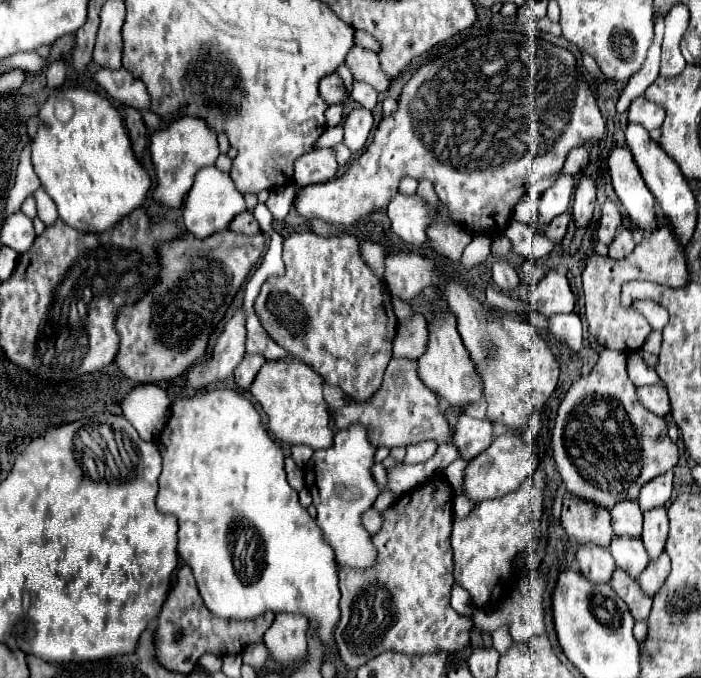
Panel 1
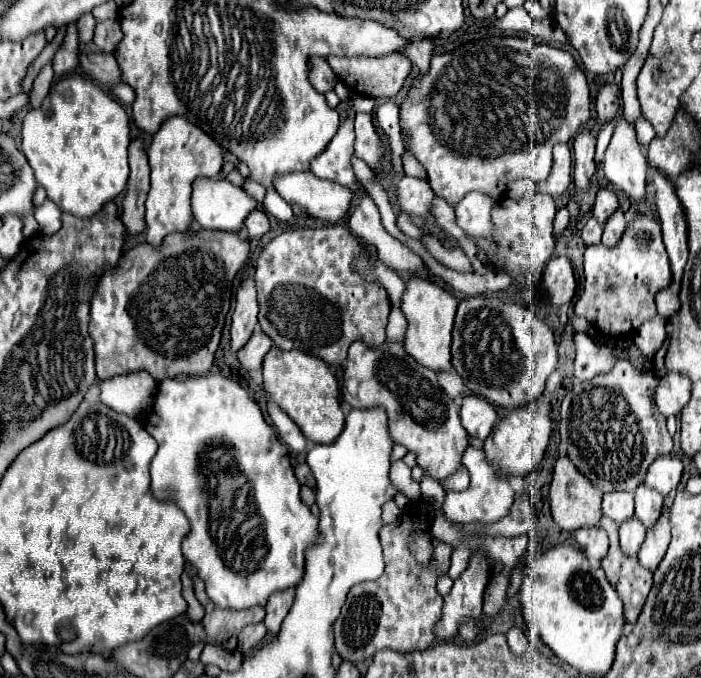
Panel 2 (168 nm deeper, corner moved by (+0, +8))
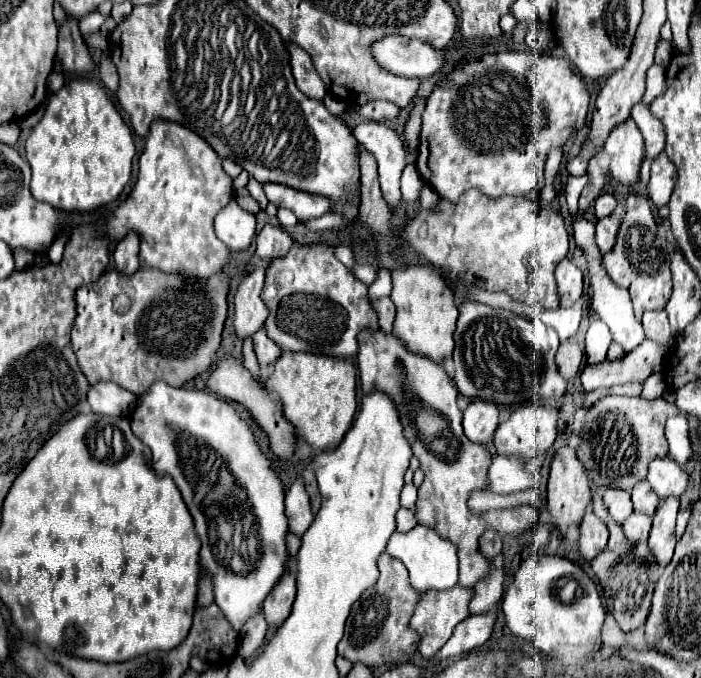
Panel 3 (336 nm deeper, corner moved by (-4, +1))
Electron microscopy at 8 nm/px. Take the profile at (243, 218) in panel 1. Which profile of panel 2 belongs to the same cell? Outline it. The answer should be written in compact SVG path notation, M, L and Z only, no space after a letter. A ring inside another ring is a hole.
M259 209L249 213L249 219L245 221L245 227L247 227L249 239L261 239L271 229L265 211L259 211Z

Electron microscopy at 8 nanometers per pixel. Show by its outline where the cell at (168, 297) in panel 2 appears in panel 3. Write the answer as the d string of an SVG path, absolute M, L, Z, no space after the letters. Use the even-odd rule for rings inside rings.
M141 266L137 274L131 276L121 274L115 268L107 270L95 284L85 284L75 292L77 318L71 330L71 342L81 370L91 384L111 380L137 396L145 394L157 380L165 380L171 386L183 386L207 372L215 360L227 318L227 294L229 276L225 272L213 274L205 282L197 282L197 278L187 278L185 274L167 274L149 266Z

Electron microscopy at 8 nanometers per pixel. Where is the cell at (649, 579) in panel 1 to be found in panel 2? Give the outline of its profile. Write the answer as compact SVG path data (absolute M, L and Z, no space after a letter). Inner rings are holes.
M671 491L667 497L665 497L665 505L663 505L663 511L661 511L661 517L657 519L657 523L647 531L647 537L639 549L639 563L649 569L649 571L655 571L657 565L661 563L663 555L667 553L667 545L669 545L669 539L671 539L671 525L669 525L669 511L671 511L671 505L673 505L673 499L675 499L675 491Z

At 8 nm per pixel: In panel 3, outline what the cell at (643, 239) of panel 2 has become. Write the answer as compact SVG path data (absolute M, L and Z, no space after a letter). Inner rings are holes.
M629 194L625 204L625 220L617 234L617 244L611 252L603 254L601 266L613 282L627 288L633 300L635 318L641 320L645 310L663 310L671 296L671 272L665 236L661 236L657 222L653 218L649 200L641 194Z

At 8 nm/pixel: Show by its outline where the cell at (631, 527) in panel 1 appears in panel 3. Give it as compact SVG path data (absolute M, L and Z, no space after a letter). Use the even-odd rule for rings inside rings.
M607 488L603 494L603 504L607 508L607 512L611 514L611 518L619 524L625 522L625 518L629 518L629 514L633 514L633 502L631 502L631 494L625 490L615 490L615 488Z

